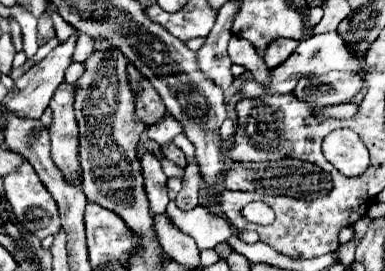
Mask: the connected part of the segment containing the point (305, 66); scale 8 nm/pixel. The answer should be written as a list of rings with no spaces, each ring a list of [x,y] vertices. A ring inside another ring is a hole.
[[[337,31],[323,33],[323,35],[313,35],[309,39],[301,39],[299,47],[293,51],[293,55],[285,63],[281,63],[279,67],[275,67],[271,71],[271,85],[269,87],[263,87],[253,79],[243,79],[243,95],[245,97],[261,97],[265,93],[293,93],[293,89],[295,89],[295,85],[301,77],[323,75],[323,73],[329,73],[333,69],[363,75],[367,71],[367,65],[365,65],[365,57],[359,55],[357,51],[353,51],[349,47],[349,43]]]

